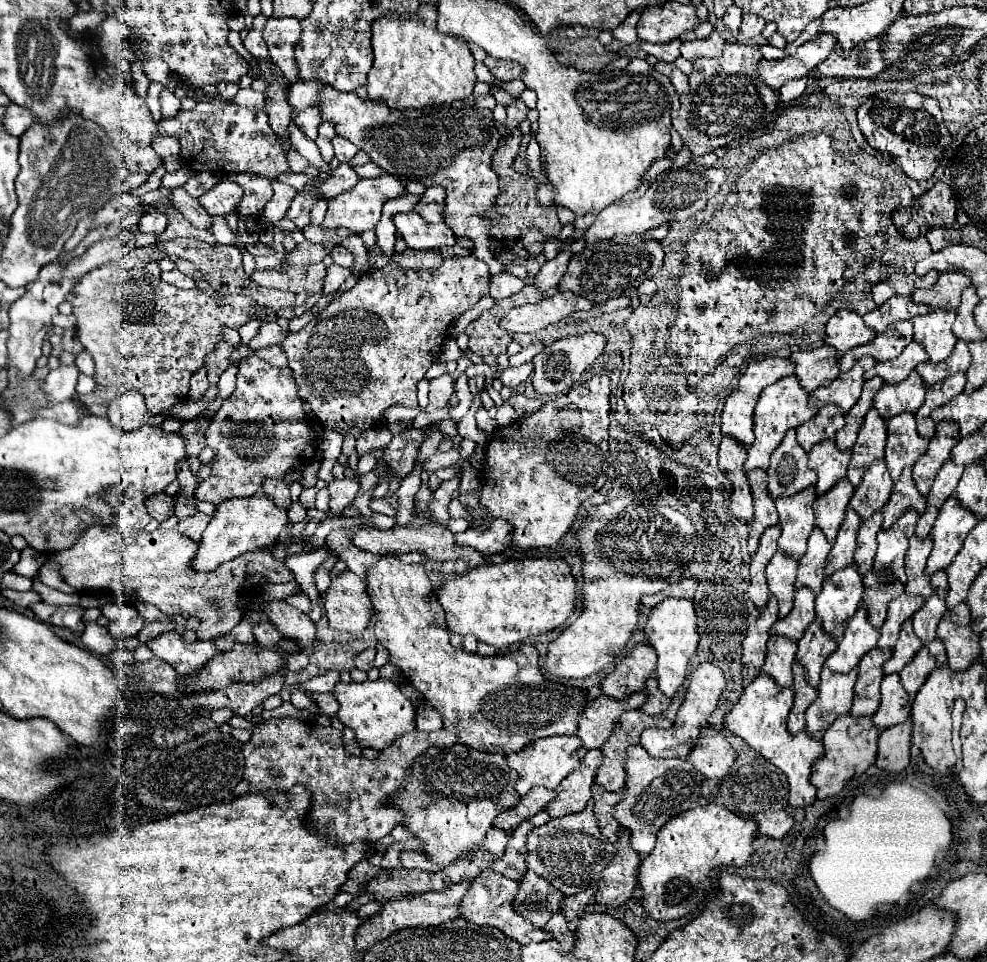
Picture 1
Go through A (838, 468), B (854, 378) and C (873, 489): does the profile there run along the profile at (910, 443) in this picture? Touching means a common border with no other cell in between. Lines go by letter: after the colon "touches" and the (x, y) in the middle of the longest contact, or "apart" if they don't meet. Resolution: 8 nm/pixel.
A: apart
B: apart
C: touches (888, 470)

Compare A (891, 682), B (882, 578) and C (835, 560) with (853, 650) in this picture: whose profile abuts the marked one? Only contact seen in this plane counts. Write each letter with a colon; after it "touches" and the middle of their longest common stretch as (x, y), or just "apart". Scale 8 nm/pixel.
A: apart
B: touches (868, 618)
C: apart

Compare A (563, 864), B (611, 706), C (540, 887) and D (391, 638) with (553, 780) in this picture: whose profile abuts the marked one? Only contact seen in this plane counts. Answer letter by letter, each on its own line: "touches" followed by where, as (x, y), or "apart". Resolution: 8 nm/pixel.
A: apart
B: touches (581, 740)
C: apart
D: touches (541, 738)

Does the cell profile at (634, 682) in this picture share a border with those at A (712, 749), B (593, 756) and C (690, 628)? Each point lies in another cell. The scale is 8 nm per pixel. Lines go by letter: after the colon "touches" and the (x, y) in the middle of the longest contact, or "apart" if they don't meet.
A: apart
B: apart
C: touches (656, 659)

